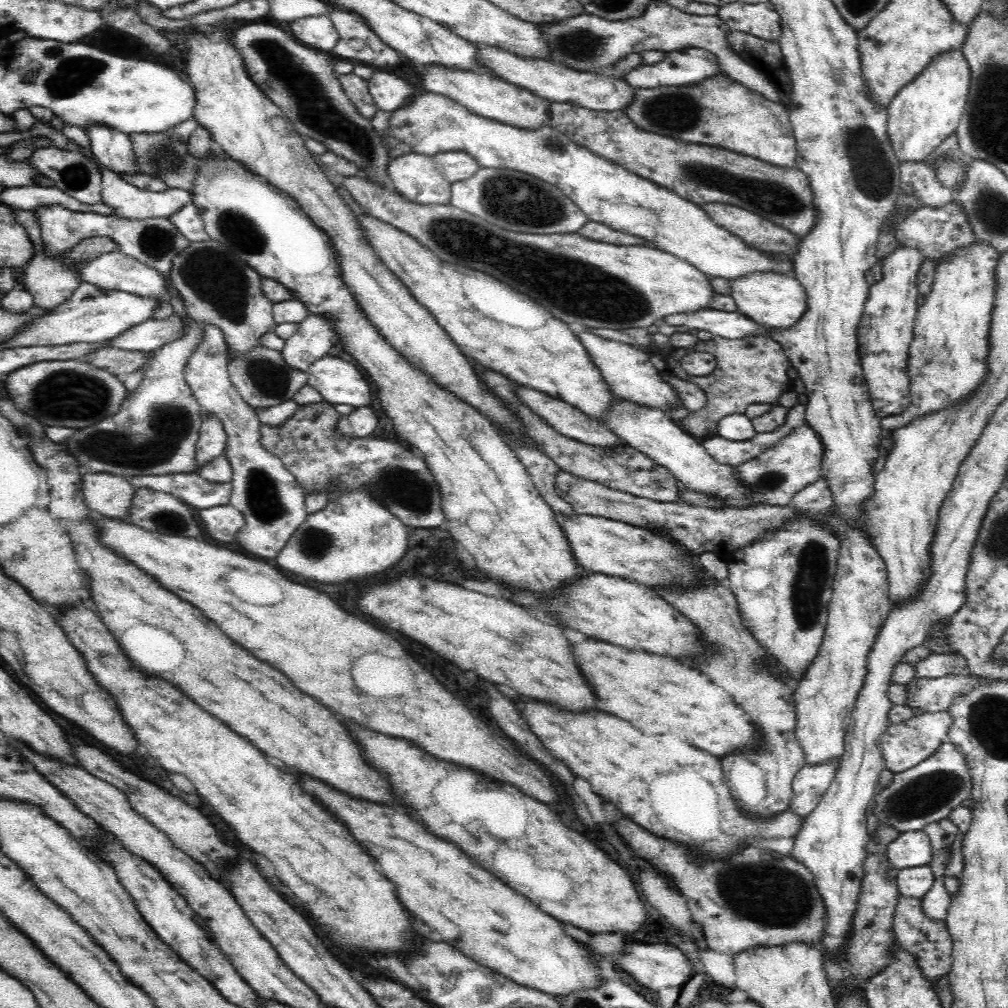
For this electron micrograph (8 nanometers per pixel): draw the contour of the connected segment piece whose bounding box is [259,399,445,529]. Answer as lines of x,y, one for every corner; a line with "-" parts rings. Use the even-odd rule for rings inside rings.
324,399
315,404
300,405
290,419
282,424
276,426
261,424
261,440
259,442
270,454
276,455
283,462
286,470
300,483
305,495
322,493
322,495
334,497
356,489
366,490
408,528
429,529
440,526
445,521
441,492
422,455
414,452
412,448
404,448
397,442
382,438
346,437
338,431
338,422
342,417

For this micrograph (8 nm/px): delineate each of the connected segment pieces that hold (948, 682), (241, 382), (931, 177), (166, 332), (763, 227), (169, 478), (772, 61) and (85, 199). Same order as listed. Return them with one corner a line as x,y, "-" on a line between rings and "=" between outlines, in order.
968,672
959,675
942,676
938,678
916,678
907,686
907,705
910,708
920,708
926,713
942,712
948,710
949,706
958,698
965,697
970,690
974,690
979,686
990,686
994,682
1002,681
1002,678
991,678
991,676
974,675
=
256,344
242,354
229,356
227,350
227,373
232,384
244,401
252,408
269,408
287,402
304,386
308,385
307,373
296,370
283,362
281,351
=
926,160
920,162
901,162
901,192
918,196
920,203
926,207
939,208
949,204
954,195
948,188
940,185
936,180
935,172
926,164
=
175,313
164,320
148,319
106,341
124,351
152,352
182,336
182,321
=
706,203
701,208
716,225
735,234
748,246
789,257
798,252
801,237
759,214
722,203
=
198,473
132,477
129,482
132,486
171,494
198,510
224,506
231,496
231,483
211,483
203,480
=
730,31
727,44
738,57
762,72
770,84
776,87
785,107
790,105
790,79
778,43
754,37
744,31
=
58,147
39,148
31,154
30,160
32,165
36,167
46,177
54,180
54,186
62,192
70,195
70,198
76,199
86,209
91,209
102,200
101,197
101,180
100,170
94,162
90,161
86,156
75,151
65,151

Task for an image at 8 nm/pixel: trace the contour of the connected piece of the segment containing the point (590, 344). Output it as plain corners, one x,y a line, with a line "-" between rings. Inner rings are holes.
587,331
580,332
577,337
589,354
595,368
601,372
605,384
617,398
638,403
639,406
652,407
653,410
665,412
669,417
675,407
684,406
674,387
662,379
662,372
652,365
650,356
638,346
604,339

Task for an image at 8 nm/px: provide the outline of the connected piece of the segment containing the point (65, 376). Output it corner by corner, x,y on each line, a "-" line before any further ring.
77,359
46,360
17,368
6,376
6,392
16,410
42,426
66,426
75,430
117,414
127,397
126,387
116,375

